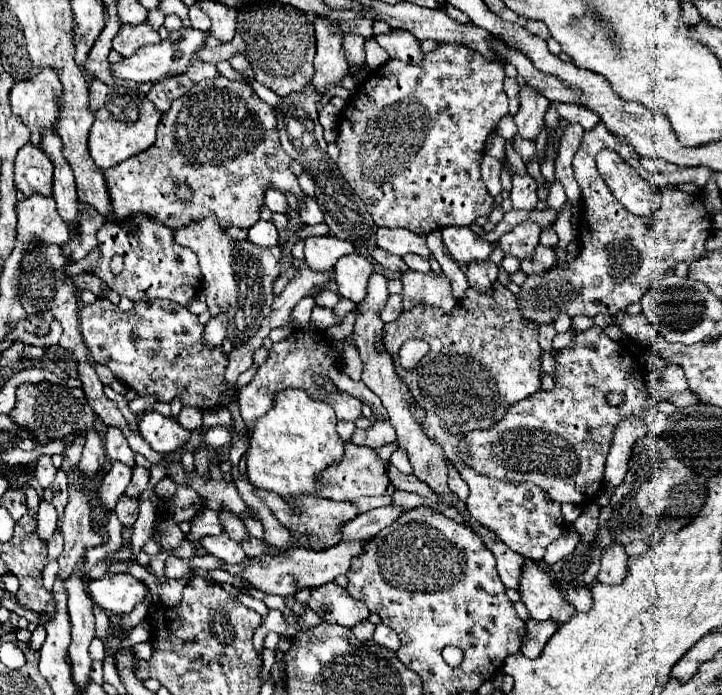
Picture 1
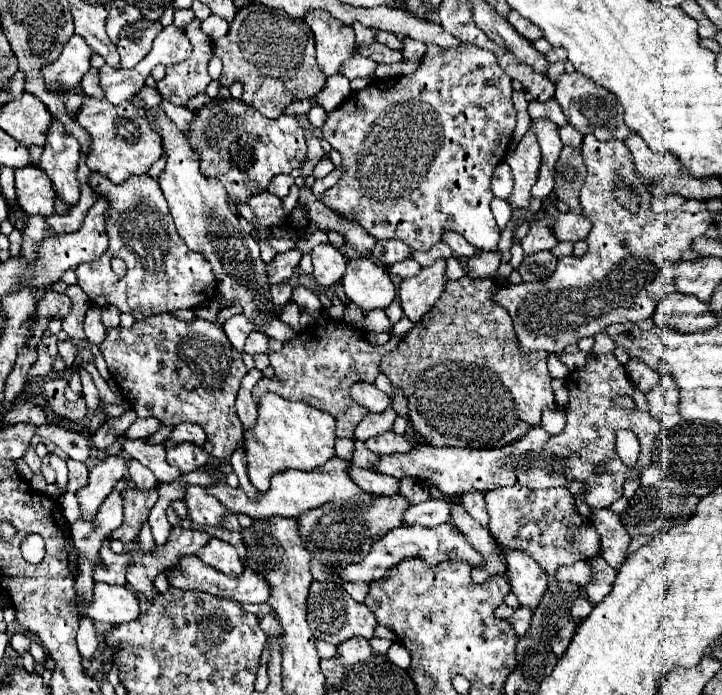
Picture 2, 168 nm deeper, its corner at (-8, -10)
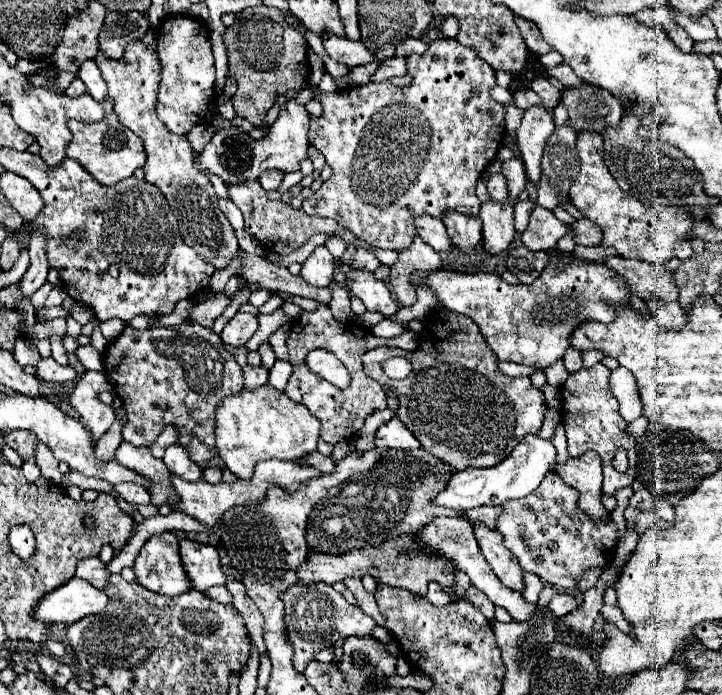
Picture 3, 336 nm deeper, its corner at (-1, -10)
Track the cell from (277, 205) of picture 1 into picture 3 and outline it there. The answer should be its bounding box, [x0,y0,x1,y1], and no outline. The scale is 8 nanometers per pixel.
[259,172,283,190]

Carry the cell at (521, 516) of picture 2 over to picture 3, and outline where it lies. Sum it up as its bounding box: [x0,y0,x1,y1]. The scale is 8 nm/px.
[497,472,617,590]

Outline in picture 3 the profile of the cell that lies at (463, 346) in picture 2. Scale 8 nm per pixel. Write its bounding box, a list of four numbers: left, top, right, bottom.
[363,308,545,470]

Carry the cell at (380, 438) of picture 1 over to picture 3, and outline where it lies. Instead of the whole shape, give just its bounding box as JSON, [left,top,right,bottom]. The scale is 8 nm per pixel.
[375,418,419,448]

